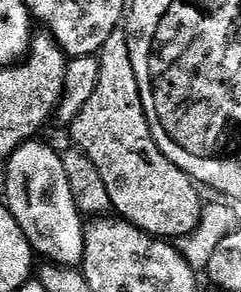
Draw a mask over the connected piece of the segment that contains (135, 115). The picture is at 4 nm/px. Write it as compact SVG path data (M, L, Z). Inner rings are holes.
M118 30L103 42L99 53L99 86L95 86L95 94L83 110L68 125L67 132L73 135L75 148L86 155L98 170L107 194L110 195L112 211L122 220L129 221L139 230L158 238L180 238L195 230L201 217L203 199L197 191L198 185L179 166L175 166L159 150L155 138L149 129L149 123L143 110L143 102L139 94L139 82L135 78L135 66L131 62L129 43L124 31Z

